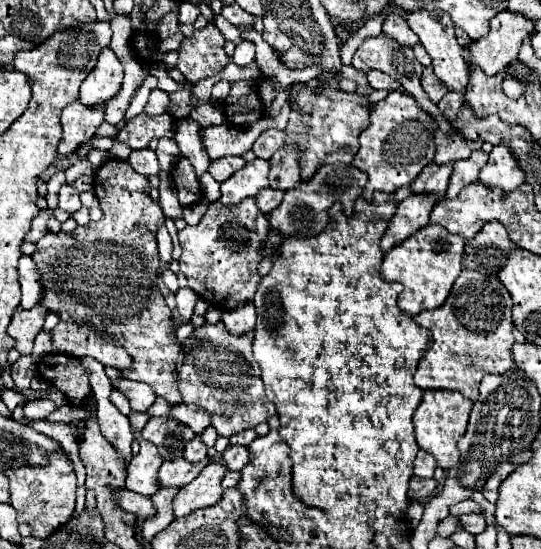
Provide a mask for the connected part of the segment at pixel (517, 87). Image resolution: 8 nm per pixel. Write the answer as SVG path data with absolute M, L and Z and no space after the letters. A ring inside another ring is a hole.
M507 76L507 78L503 80L503 90L505 90L505 94L507 94L509 98L517 98L517 96L521 96L523 90L525 90L525 80Z

